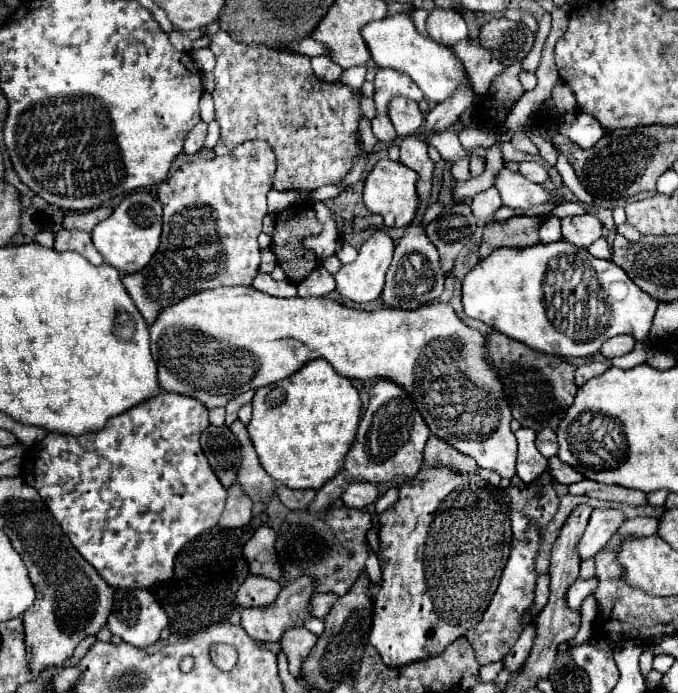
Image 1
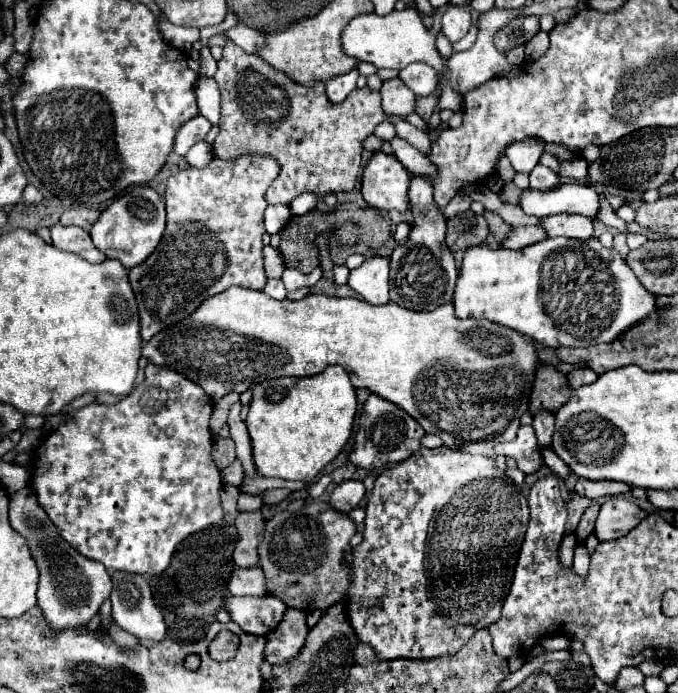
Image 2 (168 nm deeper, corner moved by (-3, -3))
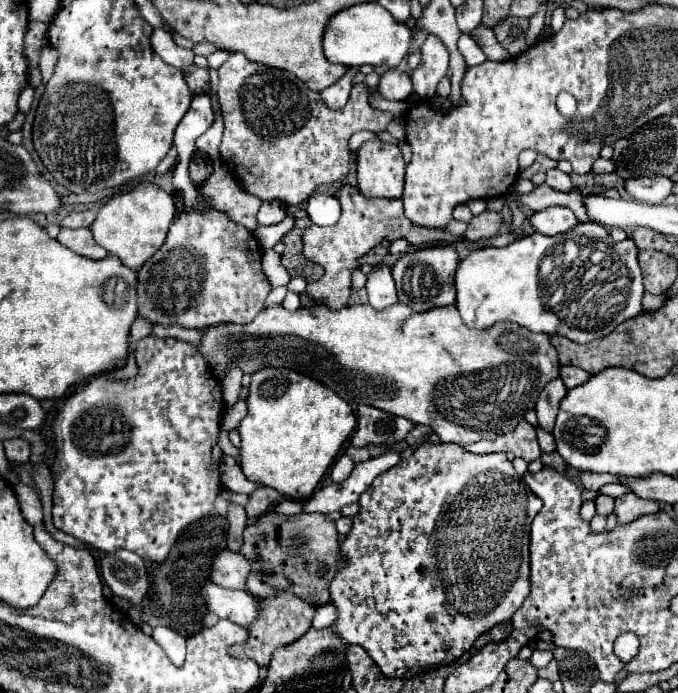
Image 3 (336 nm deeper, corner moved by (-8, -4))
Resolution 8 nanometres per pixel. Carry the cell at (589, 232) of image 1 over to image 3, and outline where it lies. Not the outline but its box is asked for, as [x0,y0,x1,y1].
[530,206,578,236]

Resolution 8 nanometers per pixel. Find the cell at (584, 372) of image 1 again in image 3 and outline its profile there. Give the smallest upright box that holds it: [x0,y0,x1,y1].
[560,366,590,388]

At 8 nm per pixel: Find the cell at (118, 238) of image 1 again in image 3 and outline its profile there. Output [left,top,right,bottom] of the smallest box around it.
[90,182,176,268]

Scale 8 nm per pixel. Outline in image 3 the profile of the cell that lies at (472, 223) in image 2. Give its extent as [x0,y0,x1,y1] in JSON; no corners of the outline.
[466,210,502,242]

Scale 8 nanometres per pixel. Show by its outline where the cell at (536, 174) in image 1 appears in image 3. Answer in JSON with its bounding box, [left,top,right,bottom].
[546,168,574,192]

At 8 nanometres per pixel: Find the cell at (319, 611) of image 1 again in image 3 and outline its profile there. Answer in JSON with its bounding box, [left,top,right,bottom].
[228,594,316,668]

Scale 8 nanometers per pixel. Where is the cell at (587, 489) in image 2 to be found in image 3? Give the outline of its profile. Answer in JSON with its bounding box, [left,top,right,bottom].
[580,472,618,492]

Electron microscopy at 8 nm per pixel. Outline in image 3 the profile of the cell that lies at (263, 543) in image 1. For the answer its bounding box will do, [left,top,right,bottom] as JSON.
[226,504,246,552]

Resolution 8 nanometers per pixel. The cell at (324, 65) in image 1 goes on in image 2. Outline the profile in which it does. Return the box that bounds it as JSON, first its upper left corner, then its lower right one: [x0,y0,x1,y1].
[325,69,359,103]

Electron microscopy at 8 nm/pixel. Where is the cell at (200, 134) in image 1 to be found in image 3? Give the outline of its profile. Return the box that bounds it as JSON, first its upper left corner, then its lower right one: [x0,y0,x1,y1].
[174,94,214,158]

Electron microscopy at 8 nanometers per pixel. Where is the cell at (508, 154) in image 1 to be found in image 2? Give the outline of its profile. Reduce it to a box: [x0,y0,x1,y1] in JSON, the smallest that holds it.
[497,157,515,183]

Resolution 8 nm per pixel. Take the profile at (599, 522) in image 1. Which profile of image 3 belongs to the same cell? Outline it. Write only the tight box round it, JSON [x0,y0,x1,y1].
[616,492,658,522]

